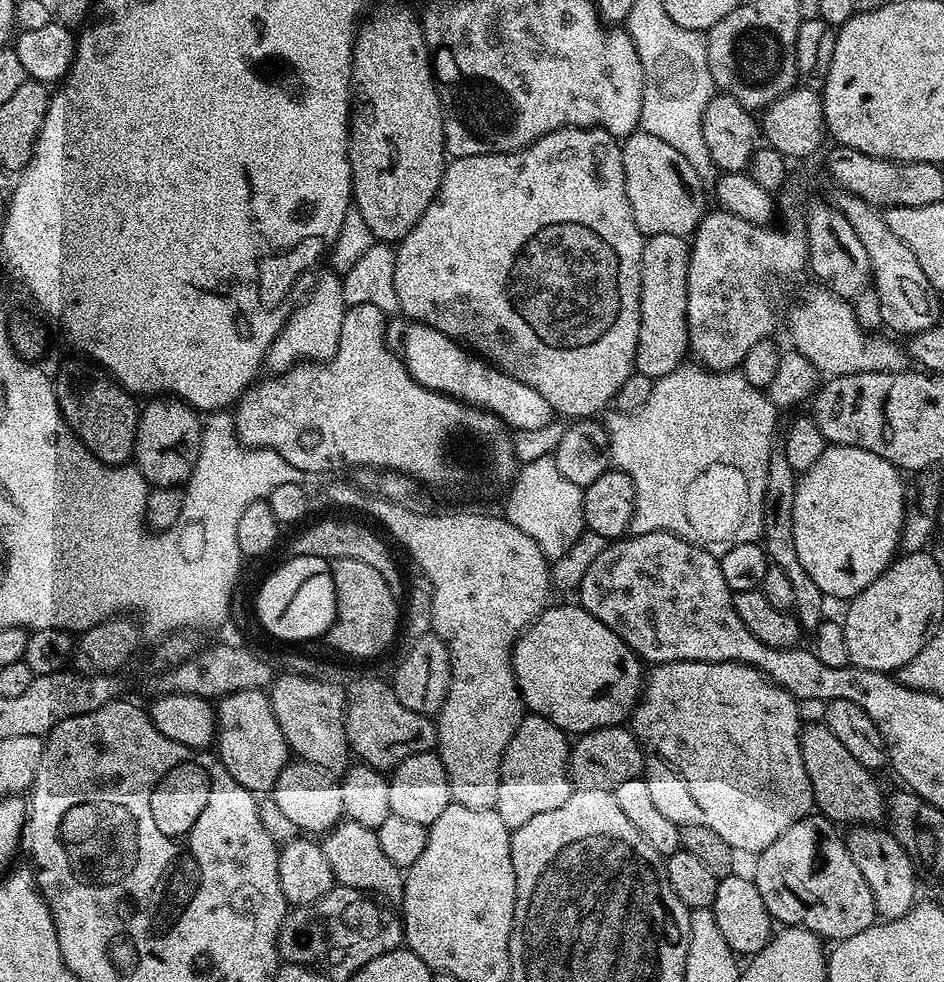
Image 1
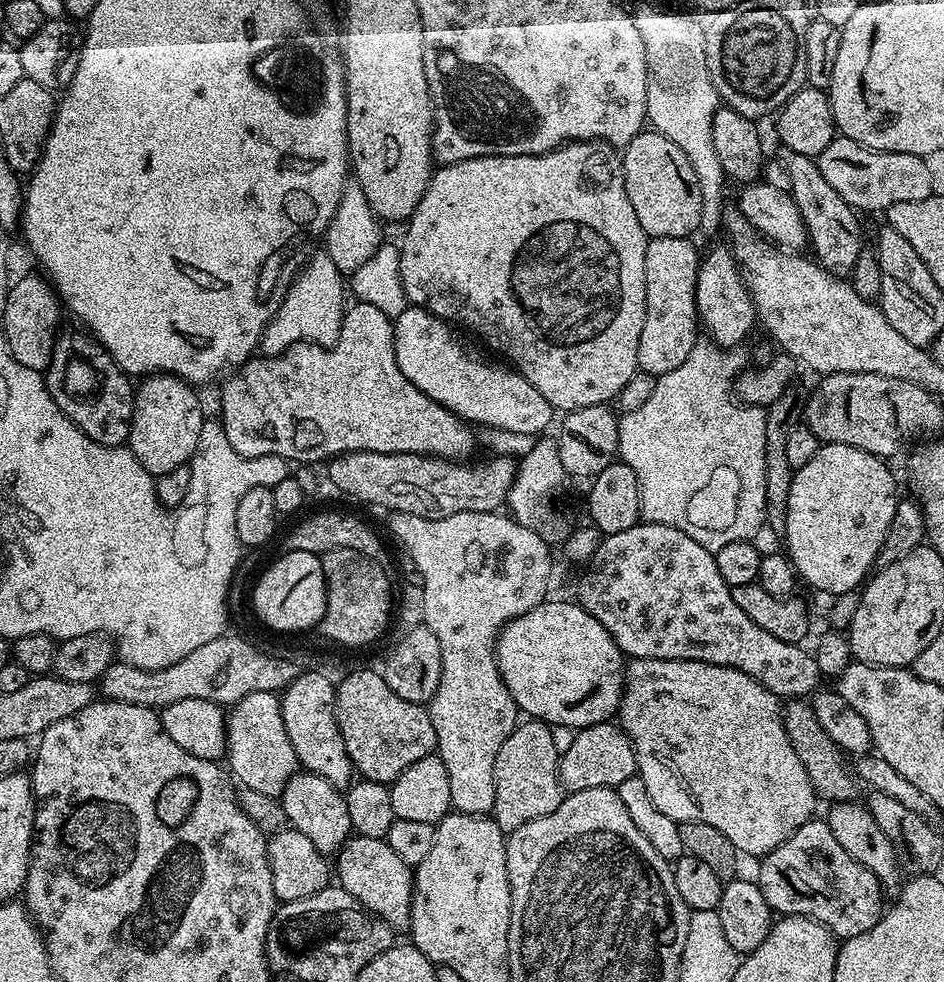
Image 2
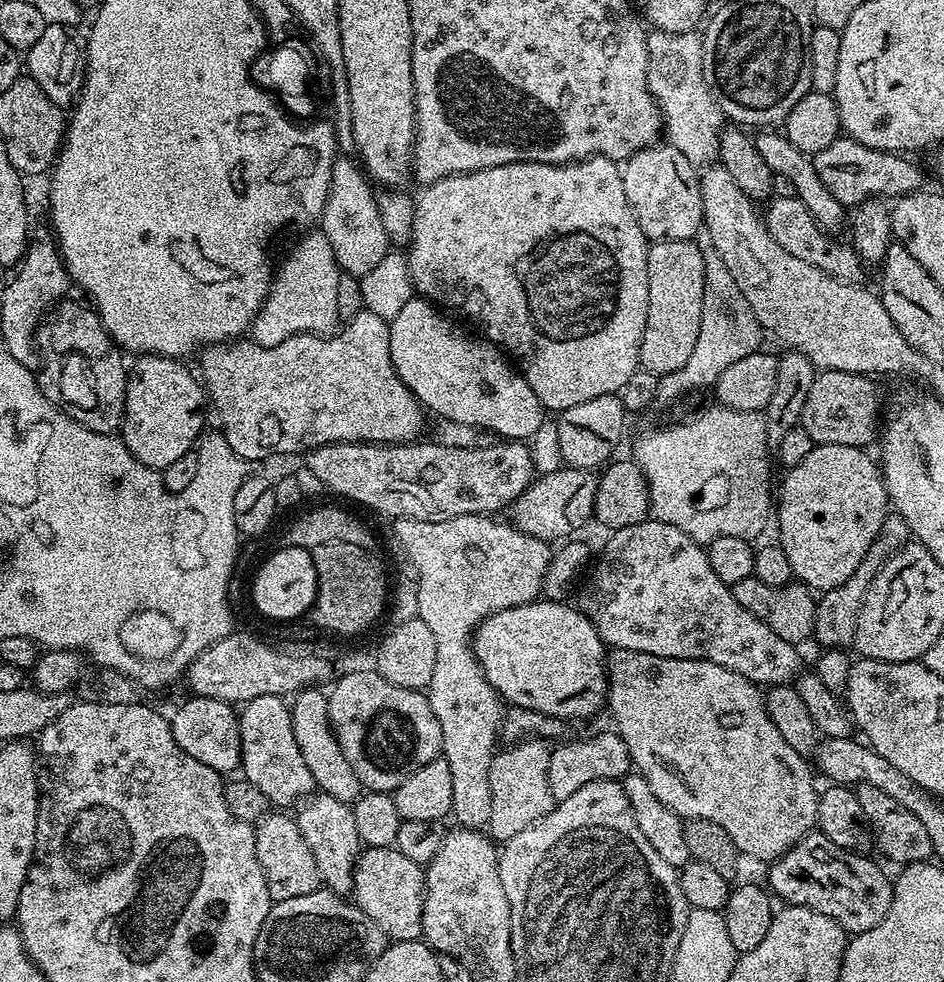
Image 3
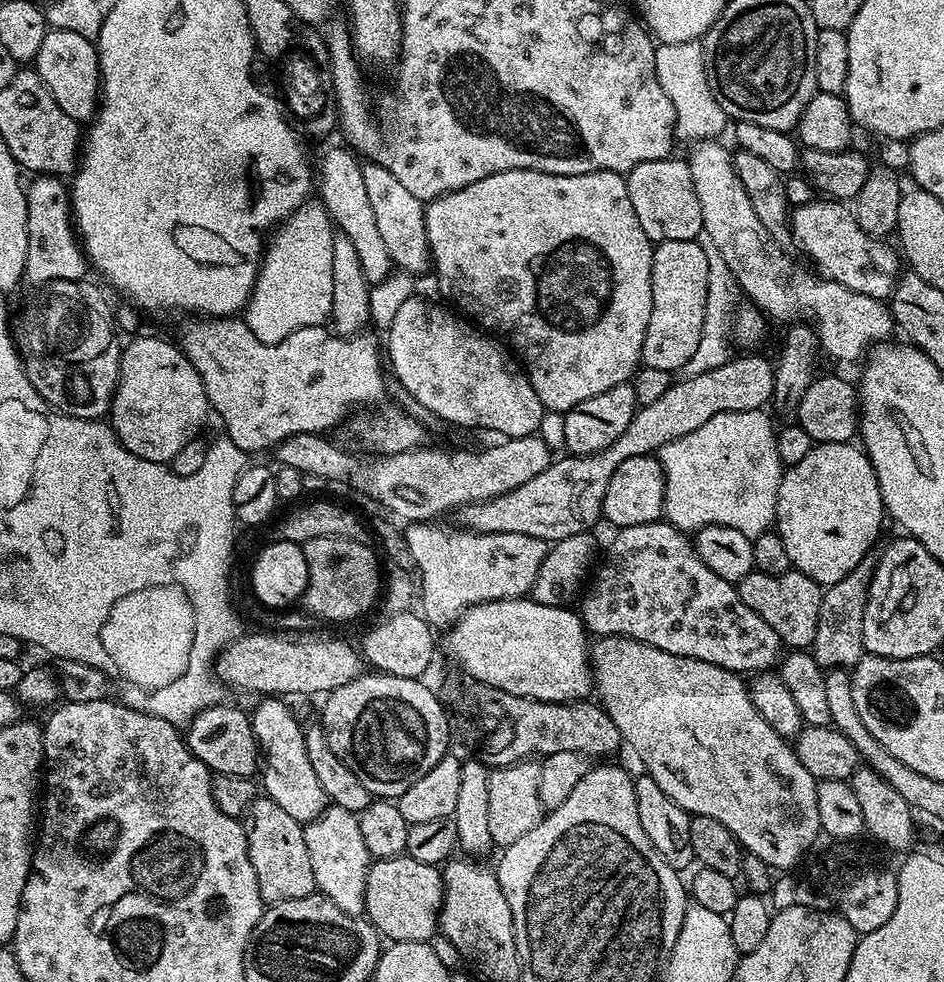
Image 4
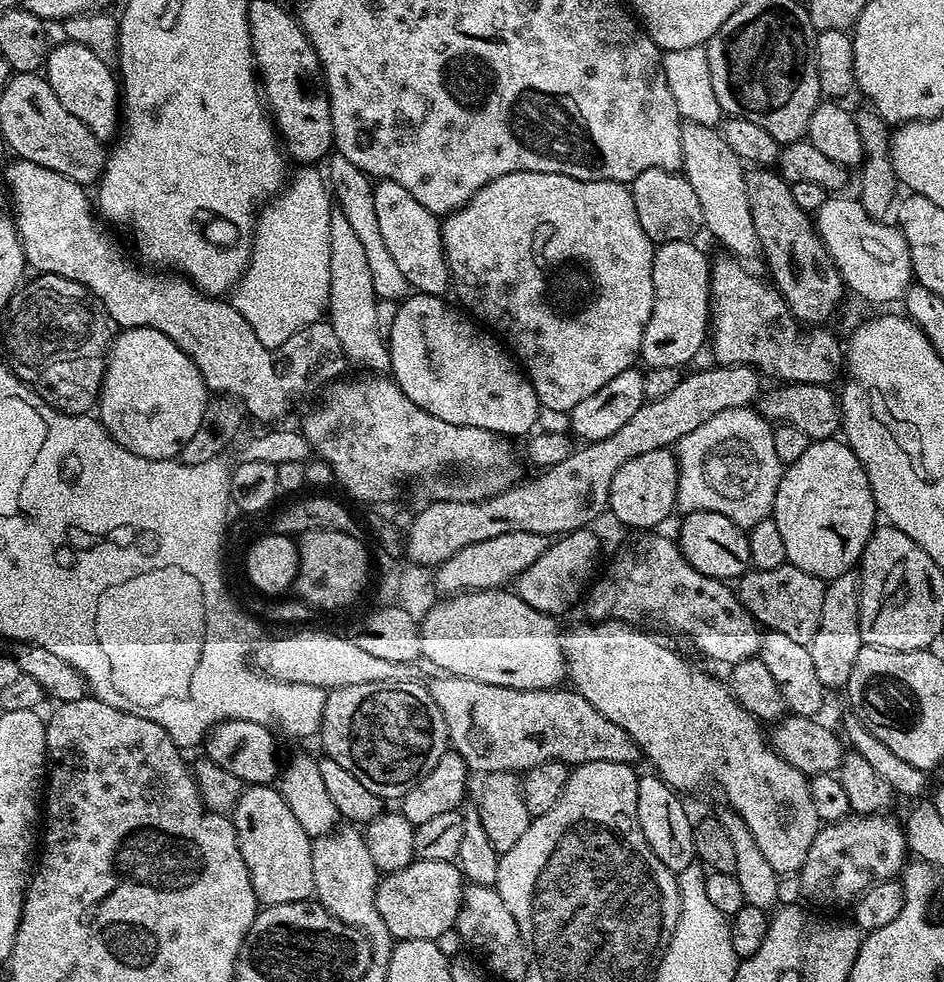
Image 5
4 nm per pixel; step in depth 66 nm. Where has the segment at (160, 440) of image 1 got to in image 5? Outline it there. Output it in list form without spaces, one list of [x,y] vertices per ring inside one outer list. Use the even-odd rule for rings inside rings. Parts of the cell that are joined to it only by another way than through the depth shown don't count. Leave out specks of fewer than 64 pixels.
[[[126,328],[123,329],[119,335],[120,337],[118,337],[116,341],[114,339],[111,341],[106,353],[106,367],[103,369],[102,383],[98,389],[99,422],[110,434],[110,438],[114,438],[114,442],[118,442],[118,446],[130,450],[130,454],[138,454],[138,458],[171,460],[179,457],[182,446],[186,446],[186,442],[190,442],[190,438],[194,438],[194,434],[198,431],[198,426],[200,425],[200,418],[204,415],[206,389],[204,387],[202,374],[198,374],[198,366],[194,366],[194,362],[191,358],[178,346],[174,346],[174,342],[170,338],[166,338],[166,334],[162,334],[158,330],[154,330],[153,328]]]

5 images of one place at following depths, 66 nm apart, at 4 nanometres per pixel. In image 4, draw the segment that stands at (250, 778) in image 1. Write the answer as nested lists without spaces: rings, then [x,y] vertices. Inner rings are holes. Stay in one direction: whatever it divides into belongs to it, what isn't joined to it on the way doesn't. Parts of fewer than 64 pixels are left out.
[[[264,698],[256,709],[251,709],[252,733],[257,745],[262,746],[262,776],[264,772],[263,791],[290,818],[294,818],[303,826],[324,813],[330,801],[326,790],[322,790],[322,782],[310,767],[310,754],[306,754],[306,738],[302,724],[296,721],[296,716],[287,708],[280,698]]]

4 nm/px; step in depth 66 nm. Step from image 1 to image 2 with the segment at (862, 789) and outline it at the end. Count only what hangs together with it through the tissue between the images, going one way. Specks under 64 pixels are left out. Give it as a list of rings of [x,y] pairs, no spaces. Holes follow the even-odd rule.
[[[792,698],[783,705],[782,711],[790,746],[794,746],[794,754],[798,754],[802,766],[806,766],[806,774],[810,778],[817,797],[821,801],[828,800],[827,802],[855,801],[858,781],[853,769],[844,768],[843,762],[840,761],[842,759],[840,748],[834,742],[834,738],[830,738],[830,734],[822,730],[822,725],[818,722],[818,717],[814,715],[811,703],[804,698]]]

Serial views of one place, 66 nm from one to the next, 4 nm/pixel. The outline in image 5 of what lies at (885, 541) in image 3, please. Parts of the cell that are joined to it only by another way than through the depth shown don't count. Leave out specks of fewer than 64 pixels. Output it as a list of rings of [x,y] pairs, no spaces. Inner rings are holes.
[[[850,571],[827,581],[822,598],[822,622],[818,622],[818,634],[814,634],[814,638],[807,645],[810,659],[814,661],[814,670],[818,673],[818,682],[822,682],[824,689],[843,689],[847,685],[850,674],[854,670],[854,662],[858,662],[858,650],[864,645],[860,633],[860,577],[855,571]]]

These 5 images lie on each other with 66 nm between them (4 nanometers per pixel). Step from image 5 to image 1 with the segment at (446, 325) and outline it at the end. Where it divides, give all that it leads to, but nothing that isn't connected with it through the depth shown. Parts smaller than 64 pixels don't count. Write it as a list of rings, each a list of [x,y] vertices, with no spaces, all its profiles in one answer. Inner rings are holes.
[[[415,322],[407,326],[409,328],[404,332],[402,359],[409,374],[422,386],[432,392],[452,396],[462,404],[471,404],[473,408],[493,412],[512,430],[542,430],[542,426],[553,423],[554,413],[550,402],[546,402],[546,398],[542,398],[542,394],[538,394],[534,386],[518,382],[518,378],[506,374],[495,364],[488,363],[461,341],[451,340],[449,336],[442,334],[442,330],[434,330],[434,326]]]

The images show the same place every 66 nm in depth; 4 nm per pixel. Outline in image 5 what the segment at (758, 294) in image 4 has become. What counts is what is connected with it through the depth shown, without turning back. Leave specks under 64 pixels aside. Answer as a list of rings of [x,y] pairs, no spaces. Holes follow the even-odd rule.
[[[681,123],[680,141],[682,142],[682,174],[690,182],[690,186],[694,186],[694,194],[702,206],[706,232],[709,232],[724,247],[725,253],[744,262],[749,262],[748,260],[754,259],[755,256],[757,259],[761,255],[761,250],[758,234],[754,230],[754,218],[750,218],[750,202],[746,202],[745,161],[740,160],[738,154],[730,150],[730,146],[726,146],[723,131],[710,124]]]

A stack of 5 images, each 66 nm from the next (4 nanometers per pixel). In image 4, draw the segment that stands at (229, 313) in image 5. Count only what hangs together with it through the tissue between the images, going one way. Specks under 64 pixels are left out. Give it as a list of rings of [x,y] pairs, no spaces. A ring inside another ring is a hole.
[[[37,175],[31,185],[27,185],[28,194],[28,270],[27,279],[37,280],[40,286],[44,286],[47,280],[76,280],[86,269],[86,257],[82,251],[82,245],[74,231],[72,219],[72,205],[70,203],[70,192],[63,179],[54,176]],[[188,318],[184,325],[180,328],[180,340],[178,339],[178,347],[183,352],[184,357],[191,362],[194,370],[198,370],[198,378],[202,378],[202,386],[204,387],[205,401],[214,411],[220,415],[220,420],[224,423],[227,439],[234,442],[234,446],[238,446],[246,454],[252,452],[264,452],[275,449],[276,445],[282,443],[286,438],[297,436],[303,432],[315,432],[317,434],[331,433],[331,428],[335,424],[340,424],[349,419],[350,413],[359,404],[372,404],[375,400],[380,400],[384,396],[384,372],[386,376],[386,368],[382,363],[382,348],[376,345],[376,340],[372,336],[364,336],[365,334],[357,334],[350,337],[343,337],[336,332],[329,330],[327,327],[315,324],[314,326],[306,326],[294,330],[294,334],[290,334],[286,338],[282,338],[282,342],[277,344],[267,344],[266,342],[258,342],[258,338],[254,338],[254,334],[250,330],[250,326],[245,324],[240,318]]]

